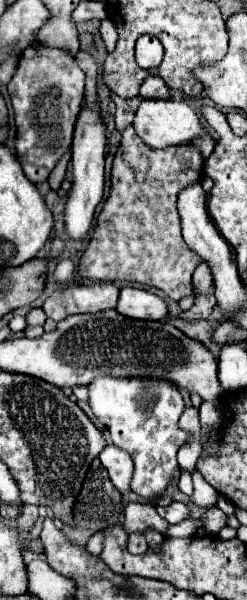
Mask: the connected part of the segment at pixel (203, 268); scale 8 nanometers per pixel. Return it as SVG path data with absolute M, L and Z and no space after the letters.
M201 263L201 265L195 269L195 273L193 273L193 291L195 291L195 297L197 297L197 295L207 295L211 287L213 287L211 269L207 267L207 263Z

